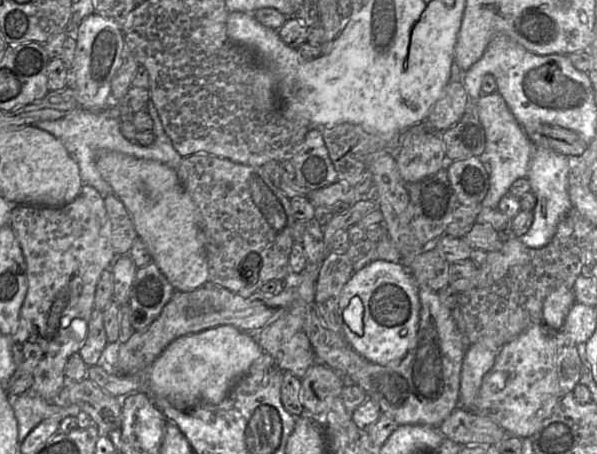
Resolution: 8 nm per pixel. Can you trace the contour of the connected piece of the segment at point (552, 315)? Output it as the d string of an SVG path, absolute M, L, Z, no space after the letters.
M566 286L557 288L544 300L543 323L555 332L561 331L575 302L573 288Z

